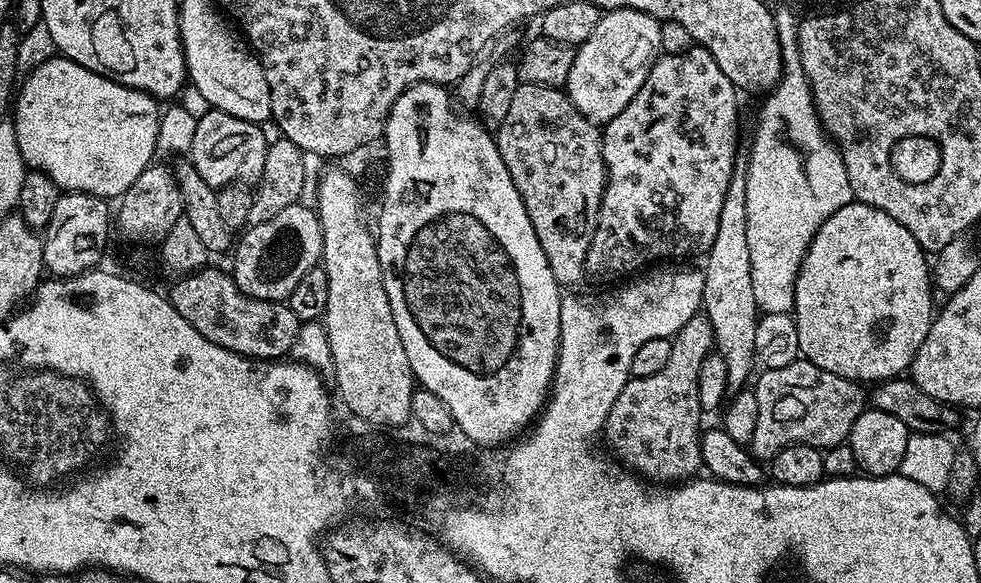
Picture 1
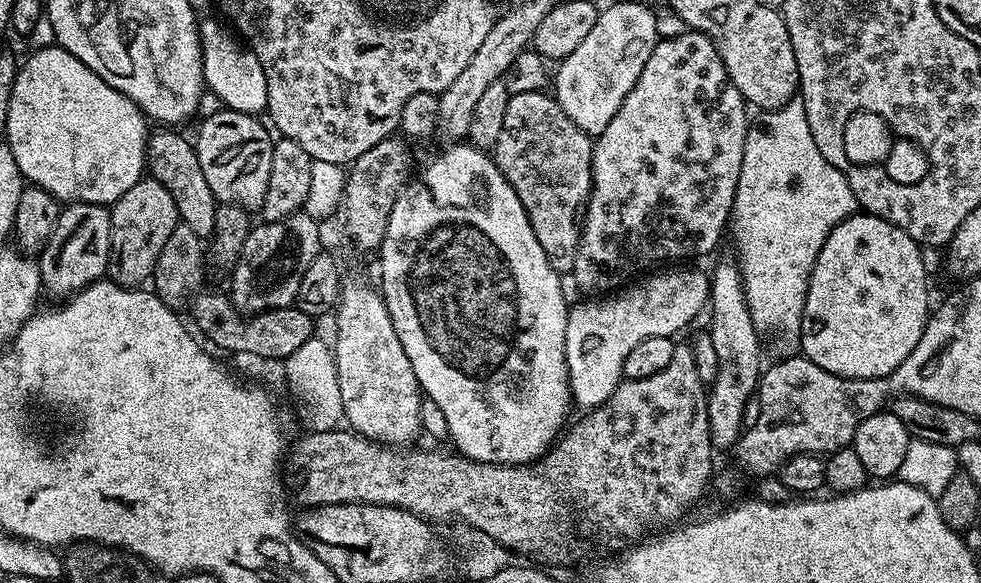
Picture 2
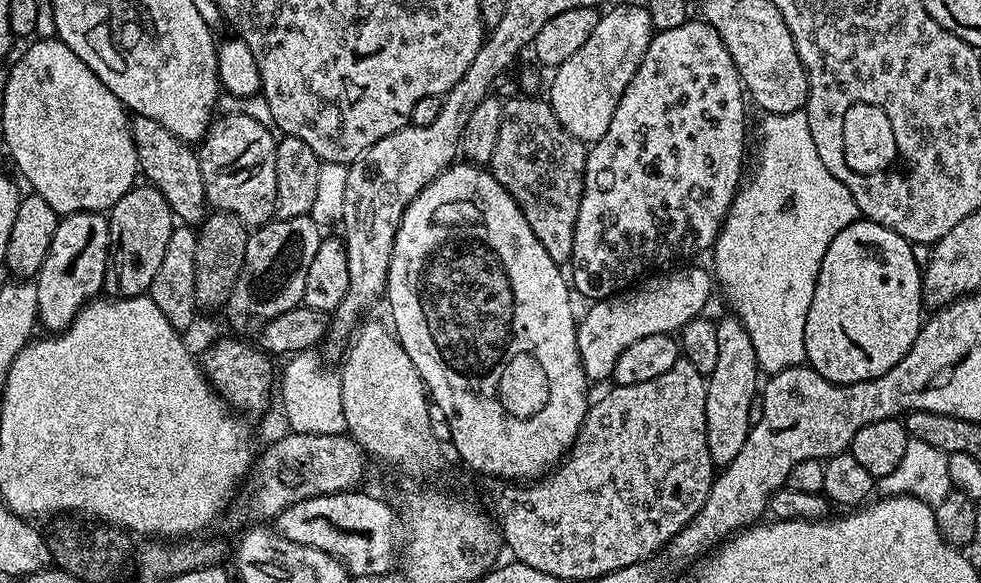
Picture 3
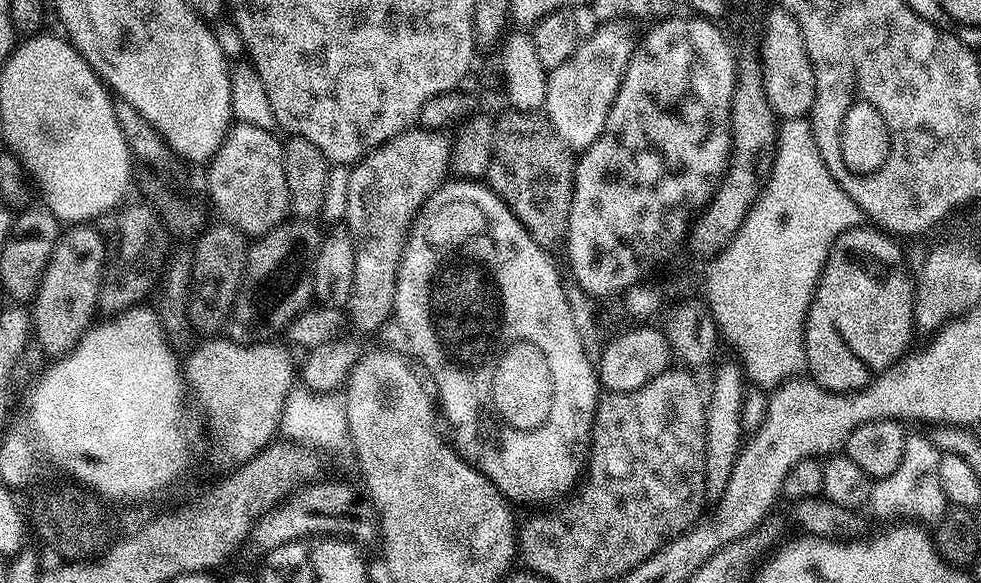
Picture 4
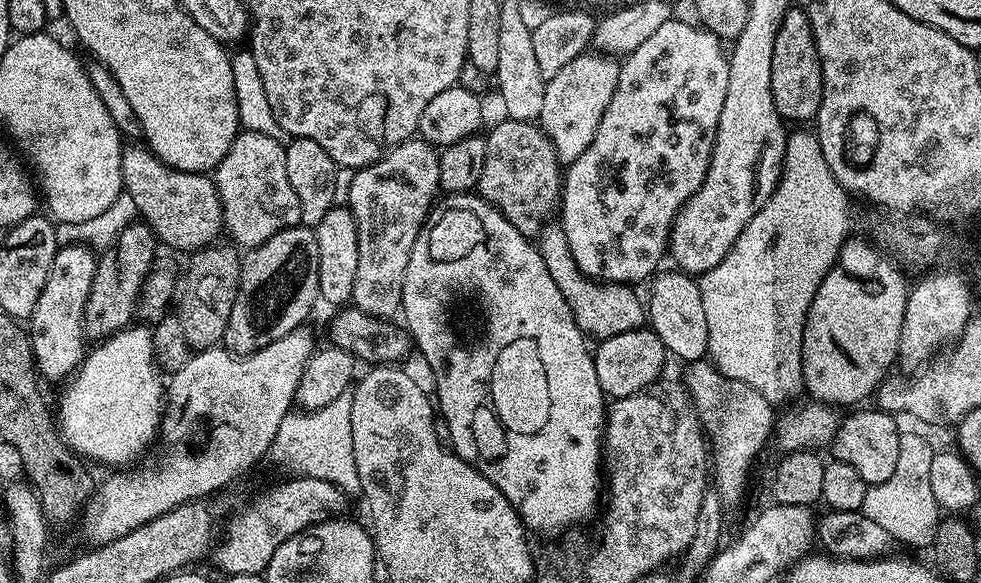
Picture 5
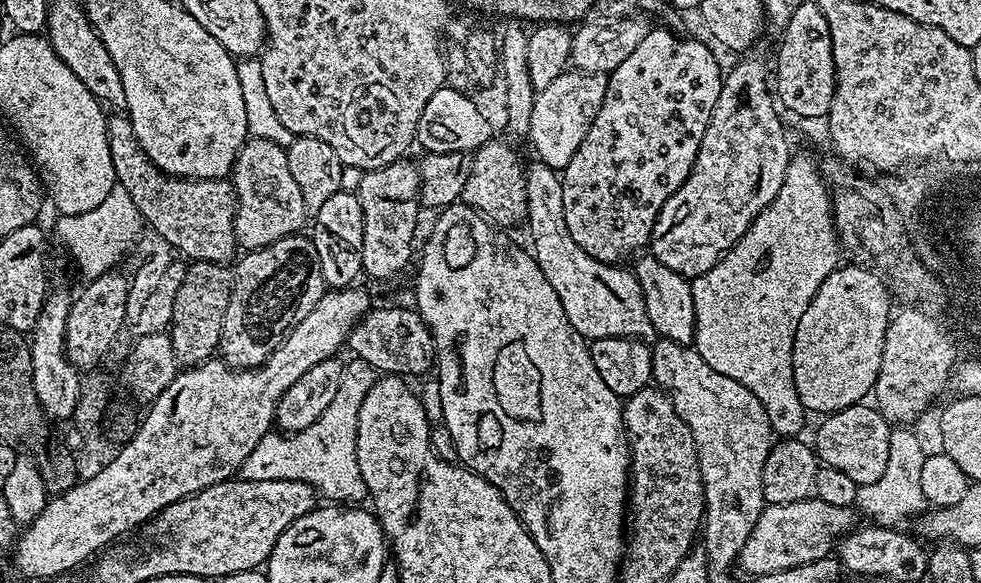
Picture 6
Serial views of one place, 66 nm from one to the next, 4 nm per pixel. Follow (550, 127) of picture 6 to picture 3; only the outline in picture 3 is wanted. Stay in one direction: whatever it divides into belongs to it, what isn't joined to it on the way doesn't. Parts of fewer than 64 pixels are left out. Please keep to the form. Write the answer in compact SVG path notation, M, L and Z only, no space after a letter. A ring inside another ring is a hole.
M647 7L612 8L601 15L598 26L594 26L590 38L582 42L580 49L555 69L553 76L556 77L546 96L558 122L570 135L591 146L610 130L610 118L614 118L614 110L626 86L630 86L630 78L634 78L653 35Z

